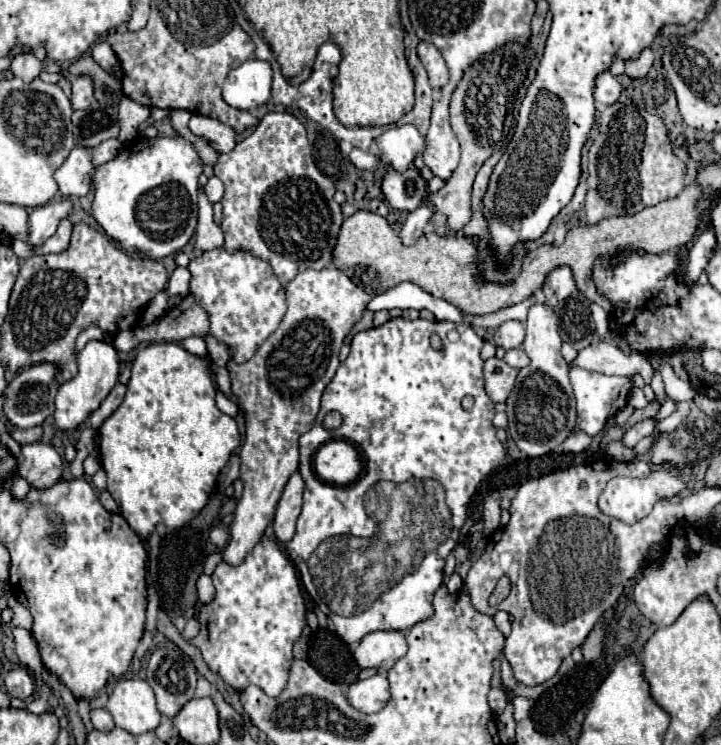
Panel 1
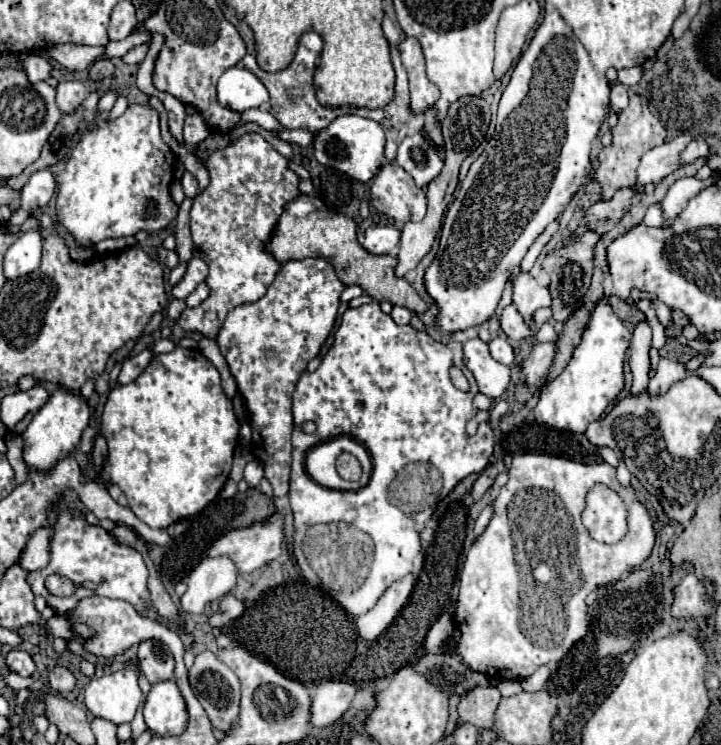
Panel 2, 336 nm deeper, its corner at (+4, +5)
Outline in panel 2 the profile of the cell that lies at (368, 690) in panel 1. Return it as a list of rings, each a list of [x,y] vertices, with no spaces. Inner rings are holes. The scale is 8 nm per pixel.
[[[329,681],[315,689],[311,705],[311,725],[333,725],[349,707],[357,695],[357,687],[343,681]]]

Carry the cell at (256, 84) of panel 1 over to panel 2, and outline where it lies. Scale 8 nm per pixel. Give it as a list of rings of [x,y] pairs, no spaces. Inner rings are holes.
[[[235,65],[221,75],[217,83],[217,97],[223,107],[241,113],[269,101],[269,91],[257,79],[257,75],[243,65]]]

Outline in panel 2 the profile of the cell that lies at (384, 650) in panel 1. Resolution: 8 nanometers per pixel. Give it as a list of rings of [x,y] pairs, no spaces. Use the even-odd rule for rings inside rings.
[[[407,575],[405,579],[393,583],[377,601],[377,605],[357,619],[359,637],[367,643],[375,643],[399,617],[411,593],[413,593],[413,575]]]

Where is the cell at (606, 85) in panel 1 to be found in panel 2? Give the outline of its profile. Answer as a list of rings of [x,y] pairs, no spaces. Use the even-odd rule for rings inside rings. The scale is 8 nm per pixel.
[[[615,83],[611,87],[611,101],[609,101],[609,117],[607,117],[607,125],[609,127],[615,127],[617,115],[625,107],[627,107],[627,87],[621,85],[621,83]]]

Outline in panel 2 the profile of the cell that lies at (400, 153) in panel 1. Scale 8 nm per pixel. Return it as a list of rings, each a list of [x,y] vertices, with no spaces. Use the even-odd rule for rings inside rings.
[[[343,115],[343,117],[337,117],[327,129],[315,135],[313,149],[319,163],[339,169],[361,183],[367,183],[377,173],[377,167],[381,167],[383,163],[385,133],[383,133],[383,127],[373,119],[365,119],[359,115]]]

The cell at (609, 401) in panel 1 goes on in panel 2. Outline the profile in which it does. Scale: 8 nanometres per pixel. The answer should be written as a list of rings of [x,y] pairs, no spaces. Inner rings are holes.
[[[599,303],[585,327],[583,341],[573,351],[569,365],[563,369],[561,375],[557,375],[557,379],[541,387],[539,403],[535,407],[537,423],[563,431],[585,433],[587,425],[591,421],[597,421],[605,413],[607,405],[615,401],[617,395],[623,391],[623,363],[629,341],[631,331],[623,325],[623,321],[613,313],[607,303]]]

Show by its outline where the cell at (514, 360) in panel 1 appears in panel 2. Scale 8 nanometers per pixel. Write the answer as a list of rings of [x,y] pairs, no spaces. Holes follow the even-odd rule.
[[[501,337],[493,339],[493,341],[489,343],[489,349],[491,349],[491,357],[497,359],[499,363],[503,363],[503,365],[511,365],[511,363],[515,361],[515,351],[513,351],[513,347],[509,345],[507,339],[501,339]]]

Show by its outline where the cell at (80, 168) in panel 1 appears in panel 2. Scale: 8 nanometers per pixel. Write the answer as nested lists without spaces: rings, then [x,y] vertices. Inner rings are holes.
[[[39,169],[37,173],[33,173],[31,179],[21,189],[21,207],[17,213],[11,215],[9,223],[21,225],[35,209],[45,207],[49,199],[55,195],[55,191],[57,191],[57,181],[49,169]]]

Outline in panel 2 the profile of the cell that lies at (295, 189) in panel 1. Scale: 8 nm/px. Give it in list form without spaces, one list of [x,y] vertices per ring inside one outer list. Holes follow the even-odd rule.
[[[245,133],[241,135],[235,143],[229,143],[225,149],[213,151],[205,159],[205,167],[211,175],[211,183],[193,199],[193,209],[191,209],[191,233],[195,241],[195,251],[201,255],[201,259],[209,265],[209,277],[207,285],[211,289],[209,297],[193,307],[185,309],[177,323],[185,331],[195,331],[201,333],[203,337],[217,339],[217,333],[227,317],[229,311],[233,311],[239,305],[253,303],[265,295],[269,289],[269,283],[273,283],[277,271],[281,269],[281,263],[265,249],[269,239],[273,237],[273,231],[279,223],[279,217],[289,201],[293,201],[301,191],[299,191],[299,175],[289,169],[291,159],[283,157],[281,153],[275,151],[273,145],[269,145],[259,133]]]

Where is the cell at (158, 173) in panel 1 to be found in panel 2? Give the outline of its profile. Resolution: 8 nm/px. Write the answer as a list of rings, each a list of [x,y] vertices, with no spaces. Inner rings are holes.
[[[129,105],[119,119],[85,131],[71,155],[49,169],[59,183],[57,215],[83,247],[137,231],[157,235],[177,217],[179,205],[169,193],[175,155],[161,137],[157,111],[147,105]]]

